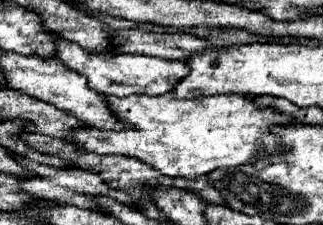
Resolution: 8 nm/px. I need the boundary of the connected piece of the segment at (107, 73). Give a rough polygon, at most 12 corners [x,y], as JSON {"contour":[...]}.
{"contour":[[54,37],[66,69],[102,95],[164,95],[186,63],[92,53]]}

